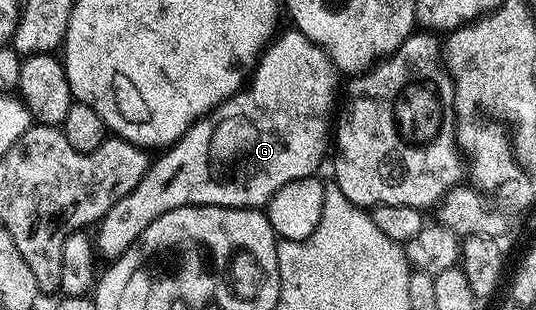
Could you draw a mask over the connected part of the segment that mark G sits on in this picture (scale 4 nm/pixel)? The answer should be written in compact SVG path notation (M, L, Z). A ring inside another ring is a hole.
M288 27L288 30L284 34L282 33L273 36L265 45L255 69L251 70L250 76L247 78L244 88L238 90L230 99L226 99L217 109L212 110L208 116L199 117L173 145L167 146L159 154L161 157L157 161L155 158L149 164L146 175L138 183L138 187L134 187L134 191L130 195L123 196L122 199L113 203L110 211L106 213L101 221L97 222L95 230L97 233L94 233L94 247L102 259L104 257L106 261L116 260L139 239L142 231L146 231L146 227L150 227L150 223L154 223L154 219L166 215L166 211L174 211L187 205L217 205L223 209L259 210L261 207L267 206L275 193L280 189L287 189L289 185L295 185L300 182L303 177L313 176L317 172L316 168L324 161L324 152L327 149L329 152L330 149L330 130L334 125L334 110L338 105L338 93L336 97L336 77L338 78L338 70L332 60L328 58L327 51L321 45L315 45L306 35L302 35L299 29Z

